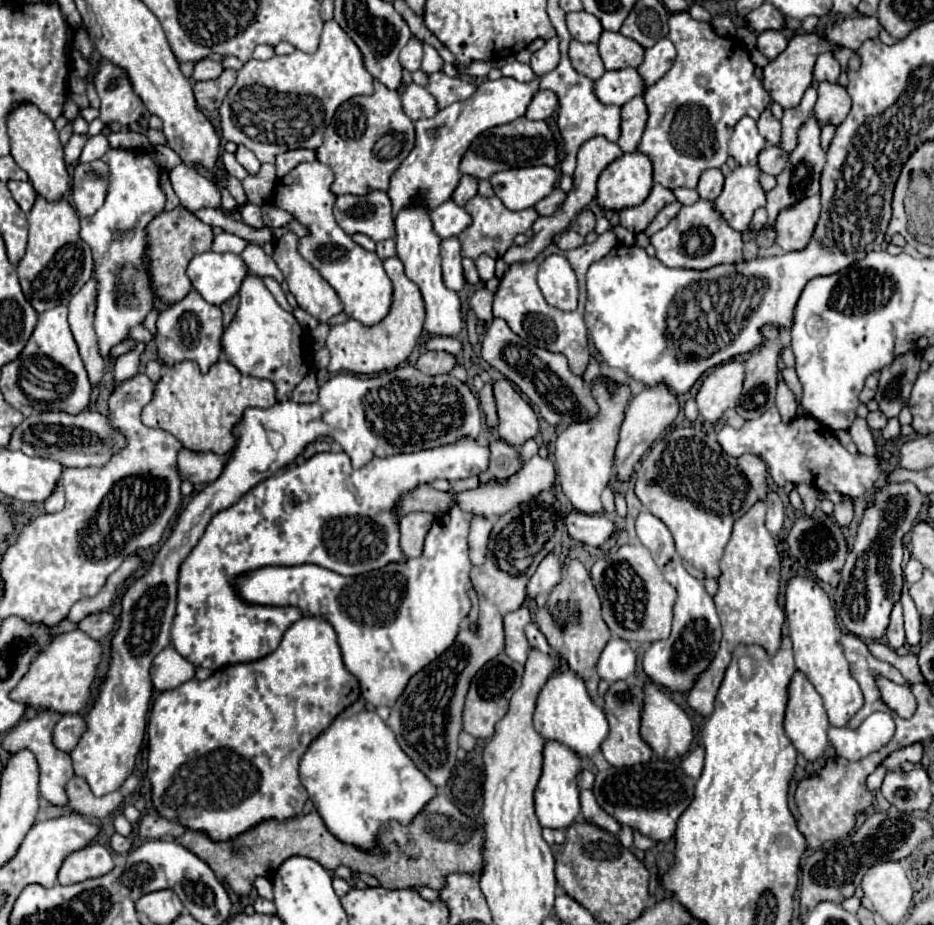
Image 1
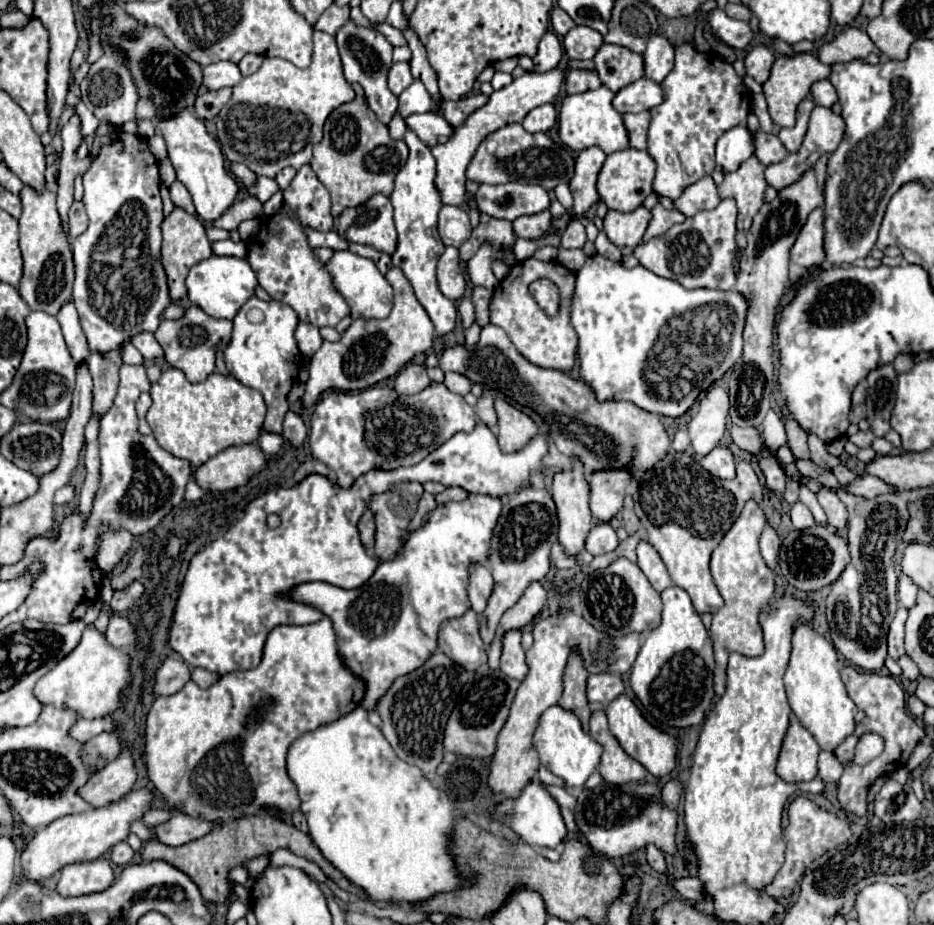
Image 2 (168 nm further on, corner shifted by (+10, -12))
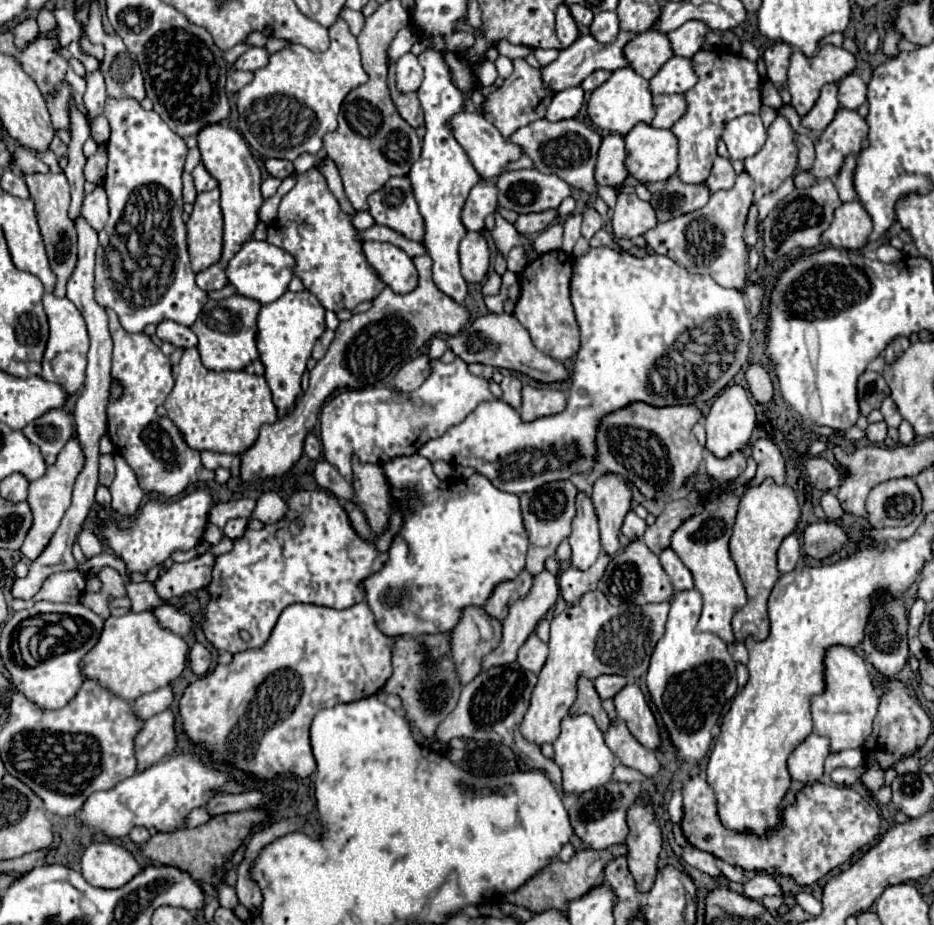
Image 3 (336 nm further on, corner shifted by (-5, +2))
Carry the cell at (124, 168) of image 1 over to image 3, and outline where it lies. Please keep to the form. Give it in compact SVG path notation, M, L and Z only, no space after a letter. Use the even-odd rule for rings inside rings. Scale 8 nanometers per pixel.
M133 98L113 100L105 104L105 116L111 124L111 138L107 142L109 162L103 188L109 198L111 216L99 232L97 264L95 264L95 300L103 308L111 308L127 332L141 332L147 324L173 320L191 326L207 302L207 292L195 284L185 242L181 174L187 156L187 146L155 110L143 110Z

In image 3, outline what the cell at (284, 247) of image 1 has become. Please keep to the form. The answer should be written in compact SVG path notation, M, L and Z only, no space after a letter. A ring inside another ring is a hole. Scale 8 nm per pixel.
M311 168L297 176L293 190L283 196L277 220L267 228L267 242L295 256L295 276L313 292L325 310L353 310L365 300L373 300L385 284L367 264L361 242L355 238L351 216L347 216L335 196L329 192L323 174Z

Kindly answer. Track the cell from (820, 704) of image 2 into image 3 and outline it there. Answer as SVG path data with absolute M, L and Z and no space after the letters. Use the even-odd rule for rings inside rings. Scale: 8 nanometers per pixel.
M835 644L827 648L823 658L823 680L825 690L811 698L811 712L815 730L831 740L831 750L847 750L847 748L863 748L865 738L871 734L871 724L879 708L879 696L871 684L871 676L867 672L865 660L847 646Z

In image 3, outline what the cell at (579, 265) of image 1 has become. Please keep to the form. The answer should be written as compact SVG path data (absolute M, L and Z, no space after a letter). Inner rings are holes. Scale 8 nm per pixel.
M551 250L529 262L519 274L521 294L515 304L515 318L527 328L533 344L551 358L565 362L579 352L579 324L575 320L569 284L575 258L563 250Z

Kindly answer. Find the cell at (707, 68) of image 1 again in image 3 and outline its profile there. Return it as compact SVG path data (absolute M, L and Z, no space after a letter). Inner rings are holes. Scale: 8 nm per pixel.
M725 48L719 50L699 50L693 58L695 64L695 74L699 76L697 84L685 92L685 100L687 100L687 112L671 126L671 132L677 136L679 140L679 168L677 168L677 176L685 182L685 184L701 184L707 176L709 170L713 166L713 160L717 158L717 142L723 136L725 124L741 114L759 114L761 108L761 78L757 74L757 66L753 62L749 62L745 56L741 54L731 54Z

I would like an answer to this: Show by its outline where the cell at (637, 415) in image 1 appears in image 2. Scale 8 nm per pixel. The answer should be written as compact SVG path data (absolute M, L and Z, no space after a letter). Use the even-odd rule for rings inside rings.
M600 470L590 476L590 510L598 524L610 522L622 510L624 490L630 482L628 470Z

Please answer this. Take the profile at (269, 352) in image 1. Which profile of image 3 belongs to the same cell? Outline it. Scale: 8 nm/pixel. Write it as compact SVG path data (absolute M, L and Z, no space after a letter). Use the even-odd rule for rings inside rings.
M287 290L279 300L263 304L257 316L257 350L259 360L265 366L265 380L273 392L273 404L277 406L279 418L283 418L297 402L301 394L301 376L305 364L311 358L313 344L325 330L325 308L307 290Z

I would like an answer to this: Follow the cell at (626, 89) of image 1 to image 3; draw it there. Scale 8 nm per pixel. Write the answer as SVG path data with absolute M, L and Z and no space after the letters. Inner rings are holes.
M673 56L667 60L661 70L649 80L651 94L683 94L689 88L693 88L697 82L697 76L693 72L689 58Z

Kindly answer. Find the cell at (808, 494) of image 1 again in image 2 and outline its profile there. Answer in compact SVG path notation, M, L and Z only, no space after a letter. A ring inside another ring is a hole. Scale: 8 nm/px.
M786 446L778 448L778 460L786 466L786 478L790 478L796 472L796 458L792 456L790 448L786 448Z

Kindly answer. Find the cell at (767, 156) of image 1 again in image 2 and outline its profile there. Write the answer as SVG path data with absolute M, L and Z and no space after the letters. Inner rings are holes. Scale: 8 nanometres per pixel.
M816 106L812 116L810 116L810 124L808 124L808 132L804 136L804 142L800 146L798 152L794 154L788 154L788 158L784 158L784 162L778 162L776 166L766 166L766 182L778 190L798 182L802 178L802 174L810 168L814 168L814 164L818 162L818 158L822 154L832 154L840 142L844 138L844 120L840 116L836 116L830 108L824 108L824 106Z

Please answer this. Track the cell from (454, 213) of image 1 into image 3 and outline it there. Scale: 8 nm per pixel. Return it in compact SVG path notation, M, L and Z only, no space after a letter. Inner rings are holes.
M483 180L469 192L469 198L461 210L461 220L467 230L481 232L485 228L485 216L497 206L497 186L495 182Z

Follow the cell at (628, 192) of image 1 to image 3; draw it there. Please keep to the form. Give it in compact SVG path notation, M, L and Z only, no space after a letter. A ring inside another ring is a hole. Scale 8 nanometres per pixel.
M637 124L625 136L625 168L641 184L667 180L677 172L677 138L671 130Z

